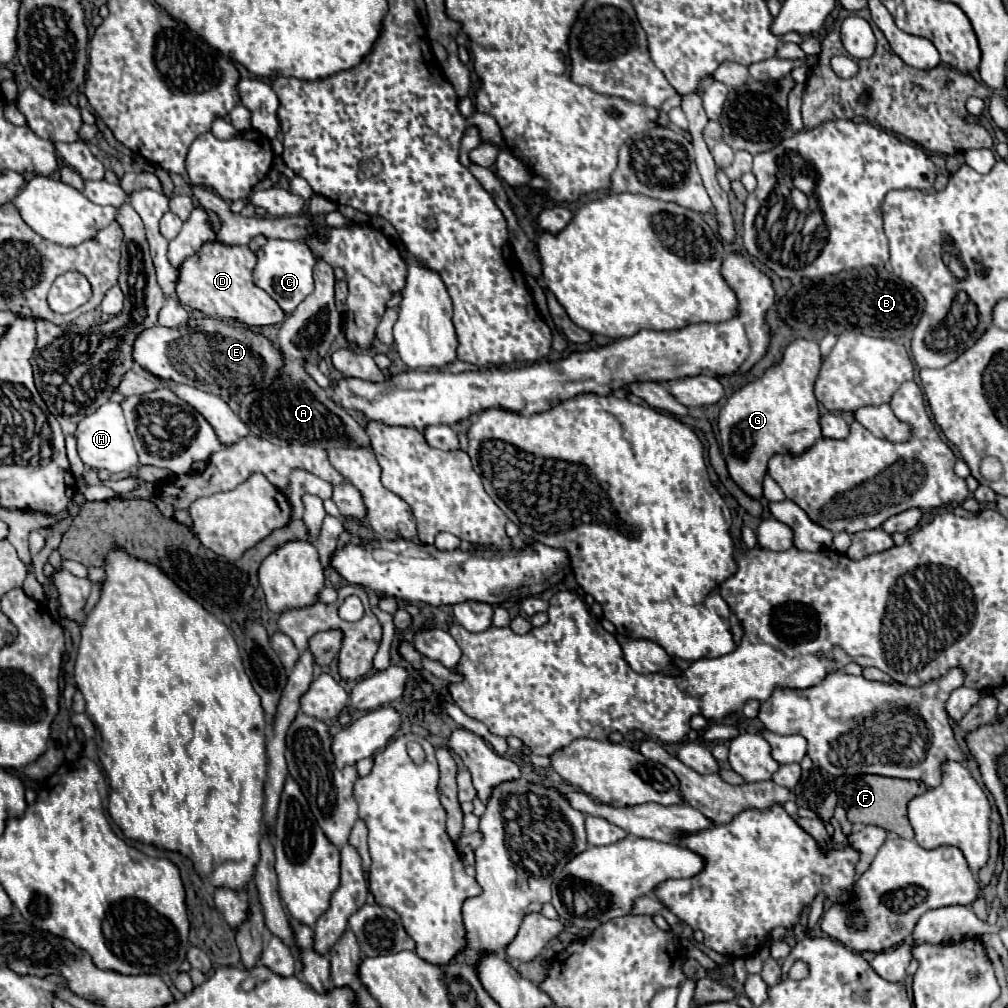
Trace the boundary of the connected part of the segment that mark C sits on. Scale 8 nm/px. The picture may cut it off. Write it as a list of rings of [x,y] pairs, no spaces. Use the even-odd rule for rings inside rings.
[[[267,240],[265,246],[257,250],[257,266],[253,270],[253,282],[265,290],[285,314],[293,310],[313,292],[313,266],[315,258],[309,246],[301,240]]]

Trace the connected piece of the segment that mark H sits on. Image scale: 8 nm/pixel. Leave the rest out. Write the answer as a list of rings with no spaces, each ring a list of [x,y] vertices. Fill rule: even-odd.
[[[107,402],[103,406],[99,406],[93,414],[85,416],[77,424],[75,438],[77,438],[77,450],[79,450],[83,464],[91,466],[93,470],[107,468],[109,472],[125,472],[125,470],[131,472],[139,466],[139,458],[133,448],[133,440],[125,426],[125,416],[117,402]]]

